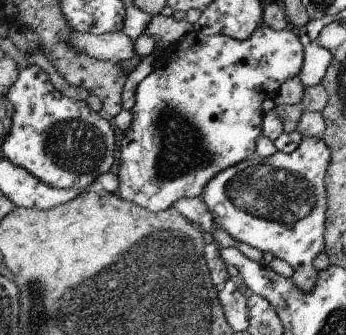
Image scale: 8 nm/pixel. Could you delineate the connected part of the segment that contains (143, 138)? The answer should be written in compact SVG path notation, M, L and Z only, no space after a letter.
M261 25L256 28L249 38L244 41L232 39L225 35L189 34L183 37L177 44L164 51L166 64L162 68L154 68L142 82L138 84L135 93L135 104L131 109L132 123L124 130L124 138L120 142L120 164L118 164L118 189L115 191L120 199L128 203L140 206L146 211L158 213L174 207L182 198L194 199L201 197L204 188L220 173L229 167L243 163L255 155L257 139L262 135L261 123L265 111L262 104L277 93L281 84L288 78L299 75L303 64L303 47L296 30L292 27L280 31L274 31L268 26Z

